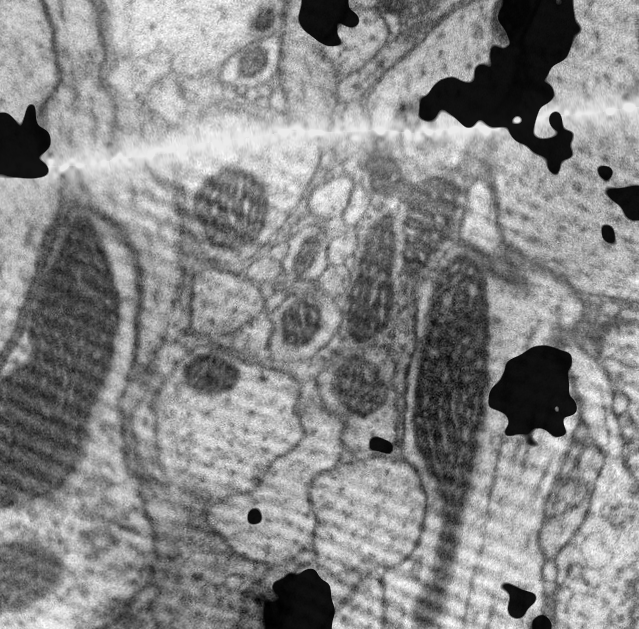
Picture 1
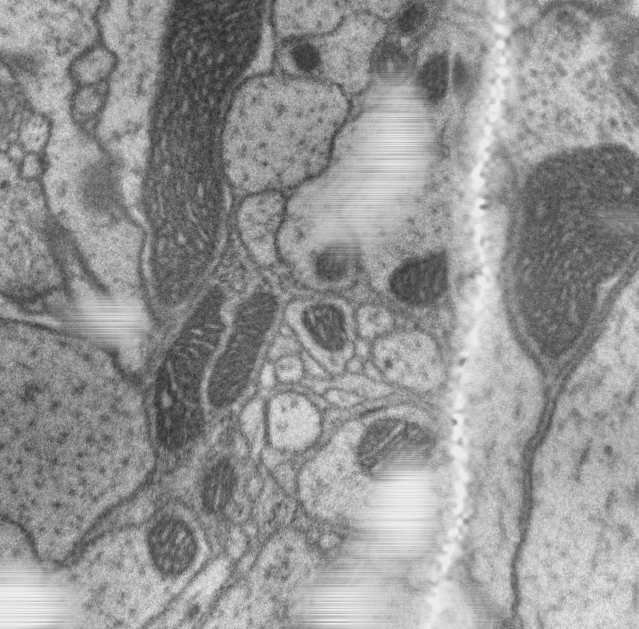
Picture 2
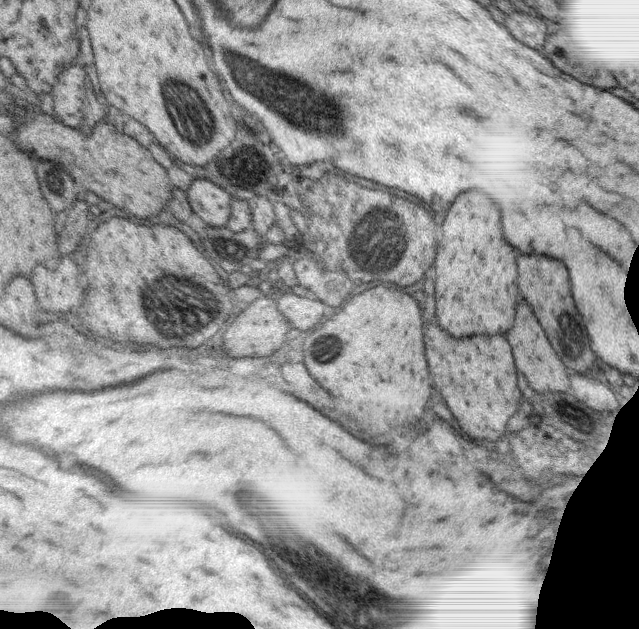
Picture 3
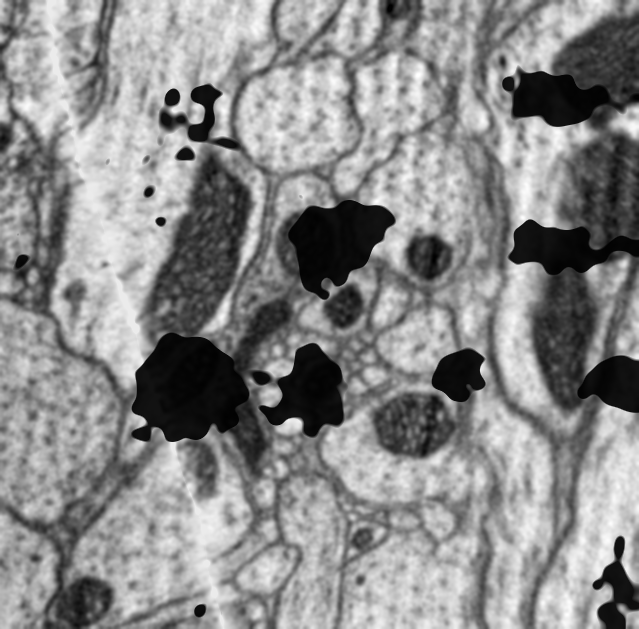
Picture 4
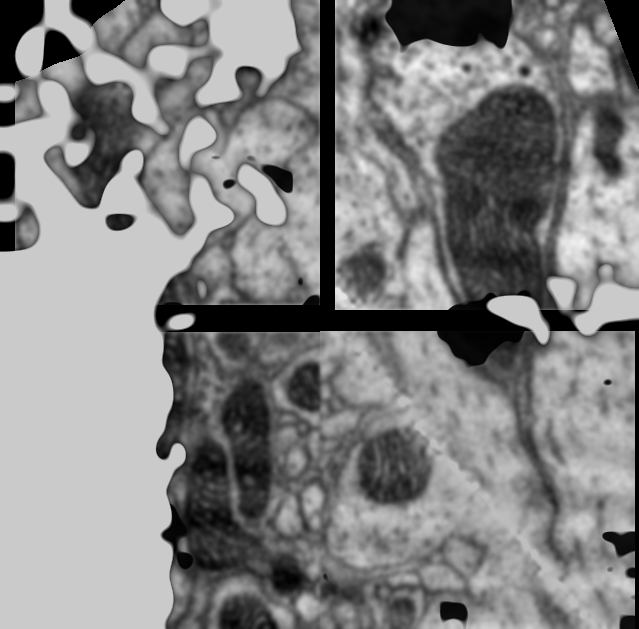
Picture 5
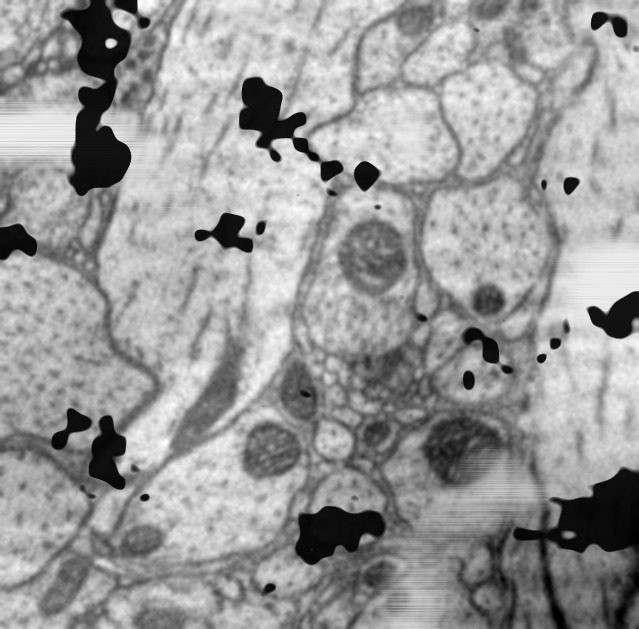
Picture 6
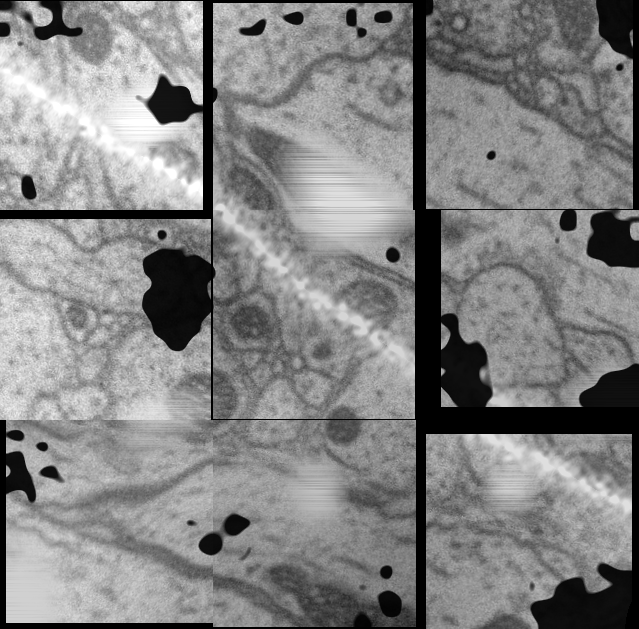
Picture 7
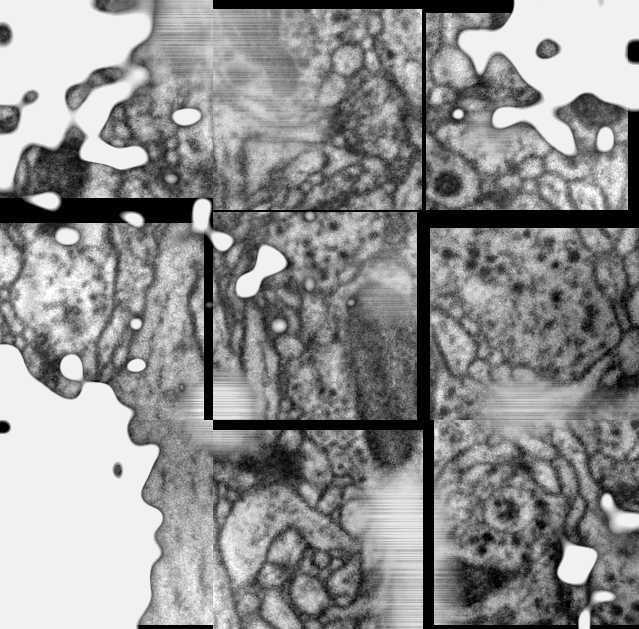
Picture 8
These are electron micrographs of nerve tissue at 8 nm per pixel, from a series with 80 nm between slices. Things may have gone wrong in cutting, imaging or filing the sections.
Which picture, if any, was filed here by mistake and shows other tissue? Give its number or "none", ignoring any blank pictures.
8

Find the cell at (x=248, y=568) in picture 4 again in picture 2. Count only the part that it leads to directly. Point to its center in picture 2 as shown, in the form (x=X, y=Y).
(x=264, y=609)

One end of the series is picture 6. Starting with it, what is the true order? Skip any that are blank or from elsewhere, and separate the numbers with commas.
6, 3, 7, 4, 1, 5, 2

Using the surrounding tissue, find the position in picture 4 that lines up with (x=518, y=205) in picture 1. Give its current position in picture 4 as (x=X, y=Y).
(x=106, y=411)

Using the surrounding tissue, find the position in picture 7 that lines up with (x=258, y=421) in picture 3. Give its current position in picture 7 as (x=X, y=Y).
(x=286, y=504)

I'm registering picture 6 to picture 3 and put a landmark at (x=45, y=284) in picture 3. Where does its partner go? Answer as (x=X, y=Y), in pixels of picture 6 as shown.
(x=476, y=569)

